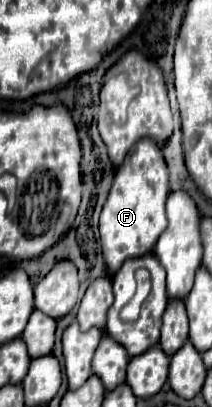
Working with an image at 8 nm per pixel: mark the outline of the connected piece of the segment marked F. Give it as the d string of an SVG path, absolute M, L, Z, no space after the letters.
M143 137L143 141L137 141L135 149L131 149L127 161L119 165L99 219L101 251L109 275L113 275L123 265L125 259L141 257L153 251L159 235L167 227L165 217L167 195L169 195L167 163L163 159L161 147L155 145L155 141L151 141L149 137Z

